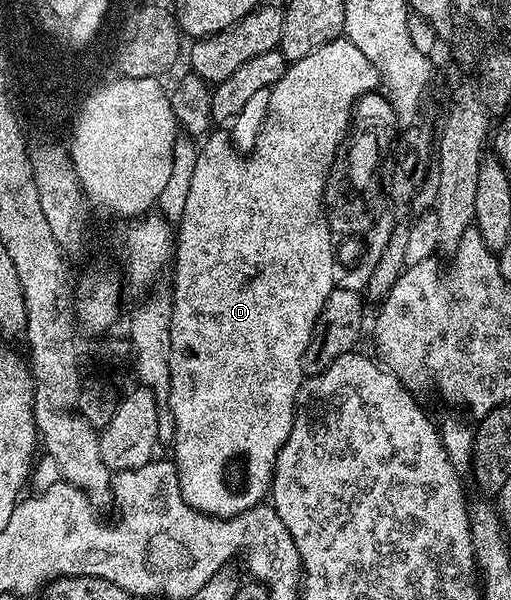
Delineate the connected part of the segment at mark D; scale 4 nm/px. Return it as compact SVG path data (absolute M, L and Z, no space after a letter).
M338 39L327 43L323 47L319 47L319 51L311 51L311 55L307 55L307 59L299 59L292 62L286 68L283 79L279 79L268 90L267 98L269 97L269 114L265 117L265 122L261 125L261 134L257 137L257 142L253 145L253 154L244 161L239 154L233 150L233 145L229 142L229 137L225 133L210 132L208 136L200 142L197 151L197 162L195 163L195 172L191 175L191 188L187 194L187 203L183 206L183 215L180 221L175 225L175 252L171 258L173 269L173 293L171 292L171 300L173 306L171 307L171 355L169 362L171 363L171 383L169 384L169 391L167 394L167 408L173 417L174 421L174 439L171 444L171 460L177 466L177 474L179 475L179 487L183 491L183 499L191 507L195 507L201 513L206 513L212 517L234 517L243 511L247 511L251 507L262 504L270 496L271 486L273 484L273 472L275 471L275 463L279 451L283 447L283 443L287 443L287 435L291 435L291 427L293 426L293 411L297 403L297 393L301 389L303 380L303 362L305 360L305 352L309 346L309 340L313 337L313 328L319 319L319 311L323 311L323 303L327 299L327 295L331 295L331 291L335 288L335 277L333 281L333 244L335 238L333 232L329 230L327 219L323 219L321 213L321 205L317 205L317 197L323 196L321 193L321 177L325 177L325 165L329 165L329 157L333 157L333 145L337 145L337 137L341 137L341 129L345 129L345 109L349 109L349 101L358 99L362 90L367 89L371 91L371 87L375 87L379 82L379 74L377 69L372 66L372 63L359 51L358 47L346 39Z

